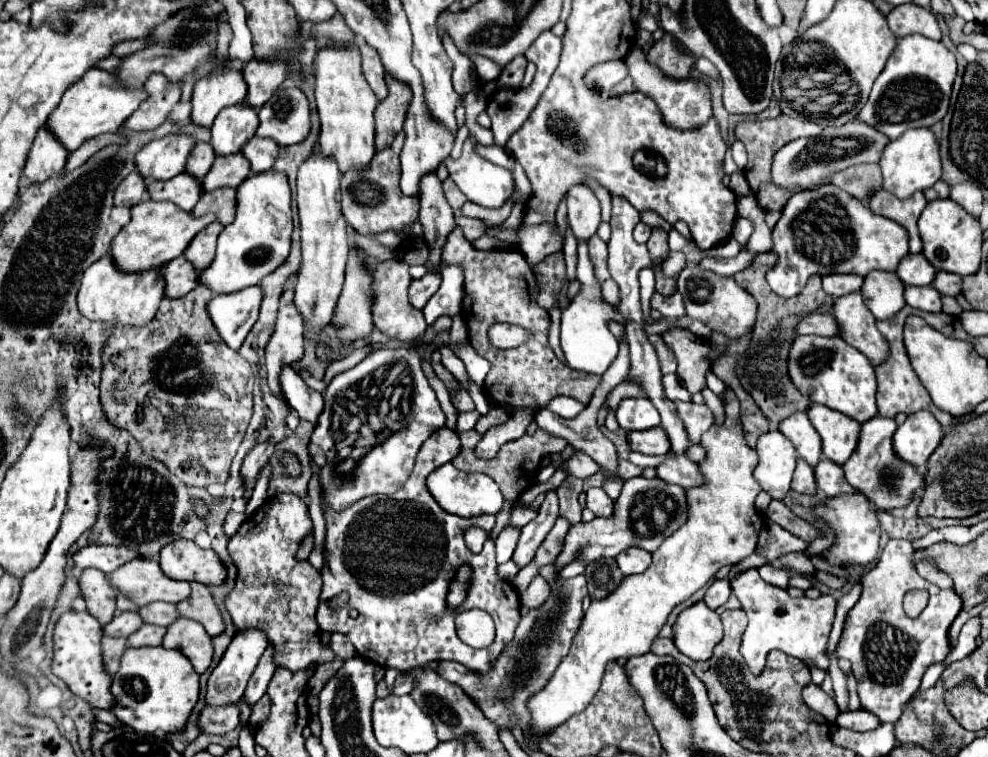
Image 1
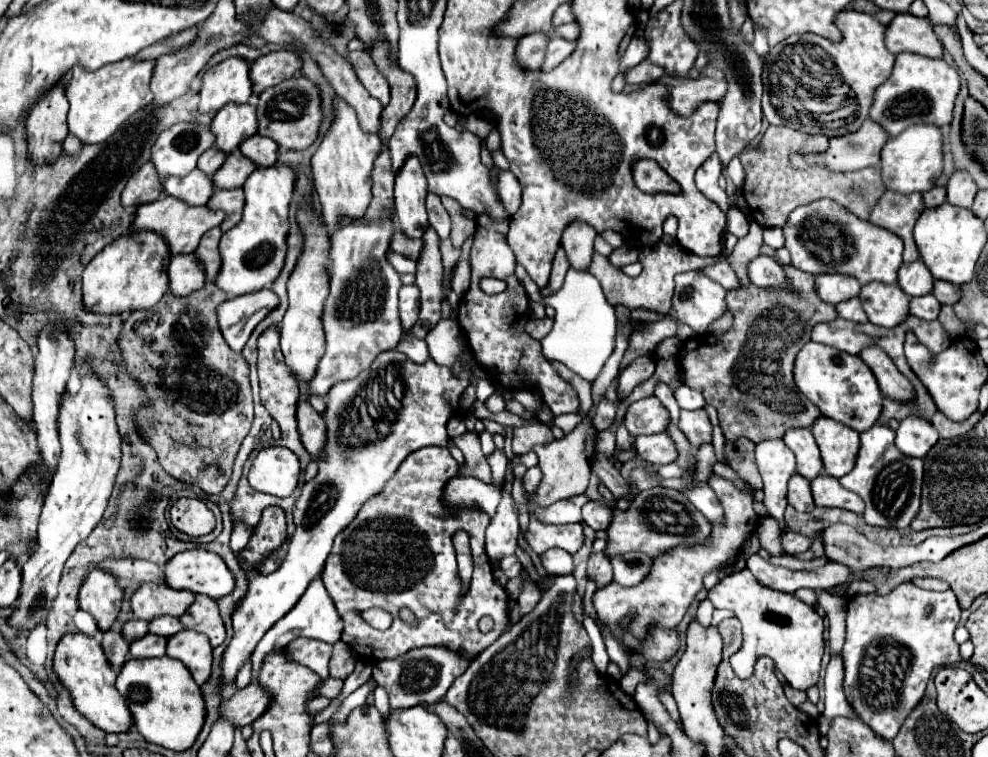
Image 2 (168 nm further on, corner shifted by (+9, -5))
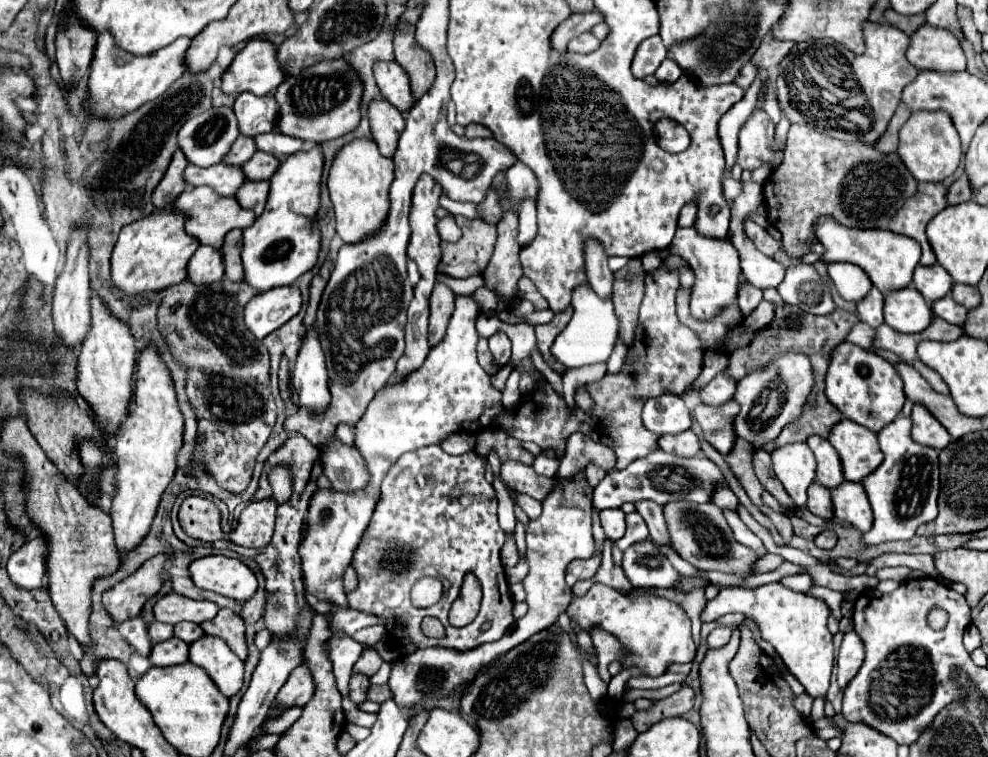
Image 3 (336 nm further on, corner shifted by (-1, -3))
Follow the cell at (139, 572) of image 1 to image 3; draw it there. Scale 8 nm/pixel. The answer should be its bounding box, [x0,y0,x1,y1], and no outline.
[155,593,217,625]

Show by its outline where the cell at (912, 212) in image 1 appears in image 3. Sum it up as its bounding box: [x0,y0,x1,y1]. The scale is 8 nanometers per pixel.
[889,183,947,265]

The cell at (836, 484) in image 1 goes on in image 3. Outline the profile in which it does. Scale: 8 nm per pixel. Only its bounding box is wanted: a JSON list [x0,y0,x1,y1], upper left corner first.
[831,481,873,533]

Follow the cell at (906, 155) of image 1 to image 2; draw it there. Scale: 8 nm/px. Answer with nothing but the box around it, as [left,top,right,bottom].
[881,125,943,195]

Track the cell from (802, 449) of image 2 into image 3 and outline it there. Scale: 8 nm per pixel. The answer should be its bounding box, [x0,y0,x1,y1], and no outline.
[807,437,845,489]

